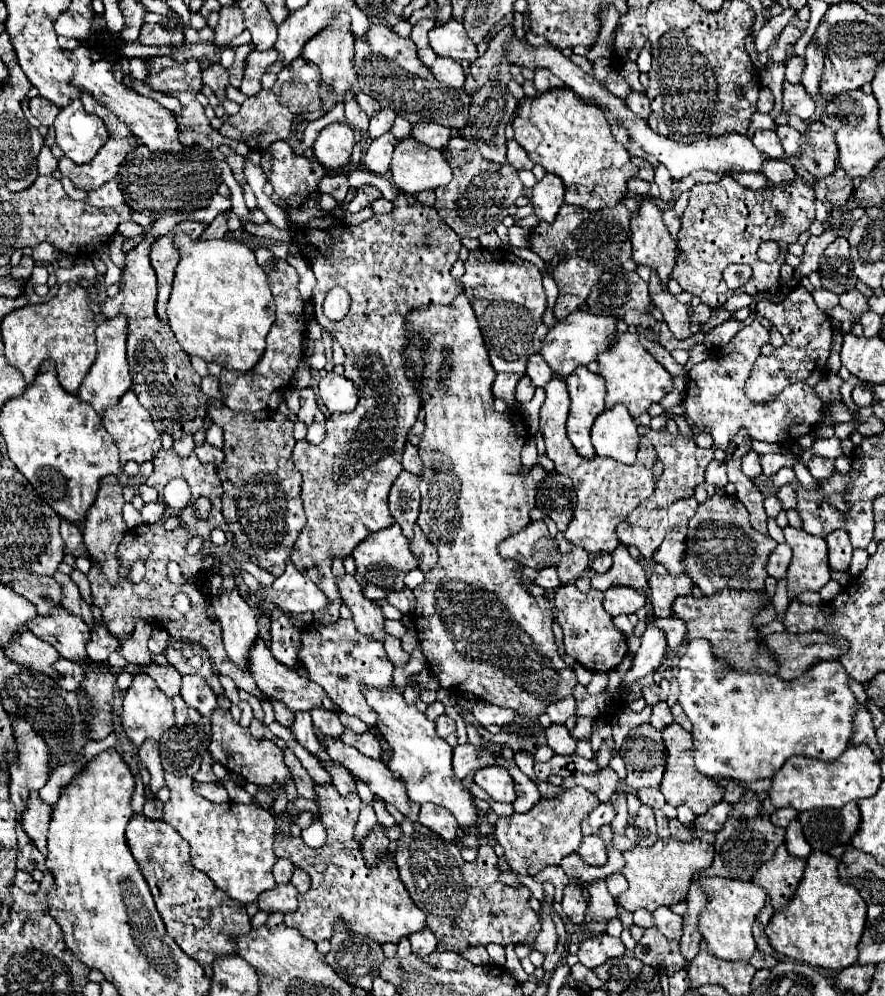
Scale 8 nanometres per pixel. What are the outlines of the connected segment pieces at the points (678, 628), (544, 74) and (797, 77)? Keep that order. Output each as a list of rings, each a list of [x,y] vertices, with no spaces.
[[[653,613],[649,615],[649,621],[653,621],[655,627],[665,633],[665,637],[667,637],[665,657],[669,657],[669,655],[677,649],[677,645],[681,645],[683,637],[685,637],[685,623],[673,619],[673,617],[669,617],[669,619],[659,619],[659,617],[655,617]]]
[[[537,69],[535,71],[535,77],[533,77],[533,85],[535,85],[535,89],[537,89],[537,93],[541,95],[541,93],[547,93],[547,91],[551,91],[551,73],[549,71],[545,71],[545,69]]]
[[[799,55],[789,57],[789,61],[785,63],[785,79],[787,79],[789,83],[799,83],[799,81],[801,81],[803,67],[805,67],[805,63],[803,63],[803,59],[801,59]]]

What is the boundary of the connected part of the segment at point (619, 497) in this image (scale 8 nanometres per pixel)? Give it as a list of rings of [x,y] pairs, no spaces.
[[[553,377],[545,385],[547,399],[541,407],[541,435],[545,439],[547,457],[555,463],[555,471],[567,475],[577,491],[577,505],[575,515],[569,527],[565,529],[565,541],[573,547],[587,551],[589,555],[597,553],[611,553],[617,545],[617,525],[635,509],[643,499],[647,499],[655,491],[655,477],[653,477],[653,463],[657,461],[657,451],[649,443],[647,437],[641,437],[639,455],[635,465],[621,465],[607,457],[595,457],[593,461],[585,461],[569,443],[565,433],[567,413],[569,413],[569,391],[561,377]]]

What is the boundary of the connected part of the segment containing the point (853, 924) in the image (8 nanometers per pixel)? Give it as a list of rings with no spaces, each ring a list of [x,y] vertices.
[[[813,851],[809,855],[807,869],[791,901],[783,909],[775,911],[769,925],[765,927],[769,945],[777,953],[799,963],[833,971],[851,967],[857,961],[857,941],[861,939],[865,927],[867,903],[851,883],[845,885],[839,881],[837,867],[839,861],[827,853]]]

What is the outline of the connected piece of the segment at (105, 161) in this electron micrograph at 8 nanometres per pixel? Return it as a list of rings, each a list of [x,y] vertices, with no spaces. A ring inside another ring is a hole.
[[[135,137],[107,139],[107,143],[97,151],[97,155],[89,163],[77,165],[69,161],[69,157],[61,157],[57,169],[63,173],[63,177],[69,177],[77,189],[93,191],[117,175],[119,165],[127,157],[129,149],[133,149],[135,145],[137,145]]]

